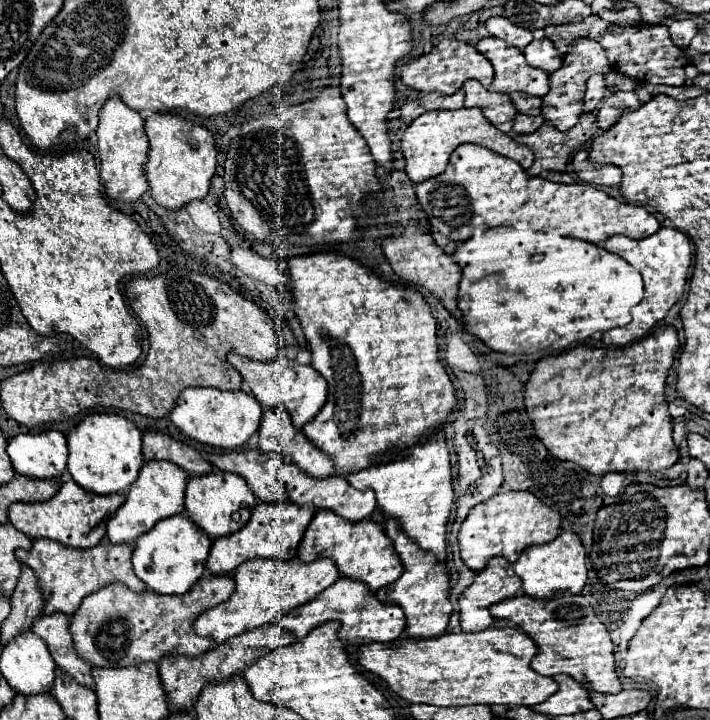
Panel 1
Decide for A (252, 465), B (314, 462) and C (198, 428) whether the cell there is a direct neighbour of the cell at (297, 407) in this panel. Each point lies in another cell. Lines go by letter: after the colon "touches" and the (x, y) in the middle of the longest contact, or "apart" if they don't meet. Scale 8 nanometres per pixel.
A: apart
B: touches (288, 413)
C: touches (257, 400)

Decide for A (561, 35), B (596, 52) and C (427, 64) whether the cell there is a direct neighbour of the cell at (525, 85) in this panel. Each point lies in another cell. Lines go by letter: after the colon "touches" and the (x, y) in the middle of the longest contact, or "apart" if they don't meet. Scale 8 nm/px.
A: apart
B: touches (549, 86)
C: touches (488, 61)

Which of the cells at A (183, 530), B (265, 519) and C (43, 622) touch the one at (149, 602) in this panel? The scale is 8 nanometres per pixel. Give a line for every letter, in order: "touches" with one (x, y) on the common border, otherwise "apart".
A: touches (179, 593)
B: touches (219, 574)
C: touches (74, 645)

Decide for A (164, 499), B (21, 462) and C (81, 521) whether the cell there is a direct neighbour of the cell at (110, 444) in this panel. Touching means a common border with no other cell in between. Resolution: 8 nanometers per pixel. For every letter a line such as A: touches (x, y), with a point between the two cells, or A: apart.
A: touches (136, 478)
B: touches (67, 453)
C: touches (93, 491)

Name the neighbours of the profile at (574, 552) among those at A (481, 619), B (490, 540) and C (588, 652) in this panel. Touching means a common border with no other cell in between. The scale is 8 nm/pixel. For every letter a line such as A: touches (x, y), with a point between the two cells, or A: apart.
A: touches (518, 577)
B: touches (537, 544)
C: touches (549, 597)

